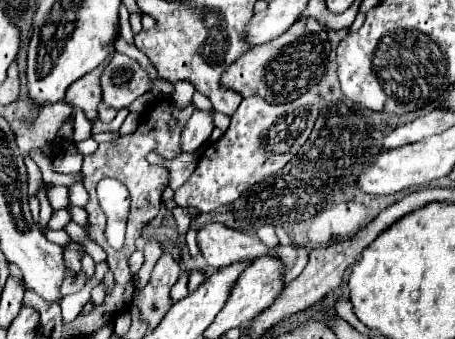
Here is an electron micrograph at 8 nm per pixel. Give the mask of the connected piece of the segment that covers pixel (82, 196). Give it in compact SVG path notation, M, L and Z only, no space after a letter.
M75 183L68 187L69 198L73 205L84 208L88 202L89 195L82 183Z

